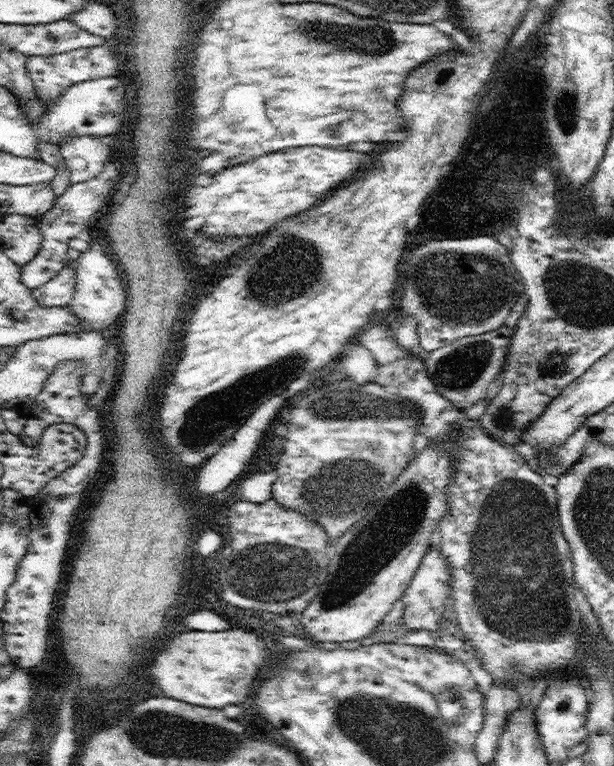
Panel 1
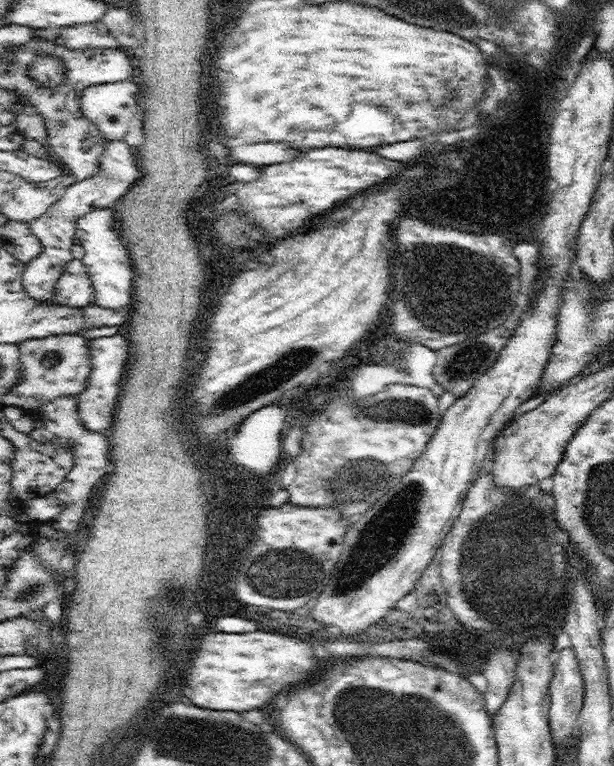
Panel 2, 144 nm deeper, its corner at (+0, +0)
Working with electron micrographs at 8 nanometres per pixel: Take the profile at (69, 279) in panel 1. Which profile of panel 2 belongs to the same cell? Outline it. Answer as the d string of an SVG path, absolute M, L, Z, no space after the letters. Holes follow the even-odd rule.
M73 260L67 272L61 276L57 284L55 304L85 308L97 304L97 290L93 286L89 268L83 260Z

